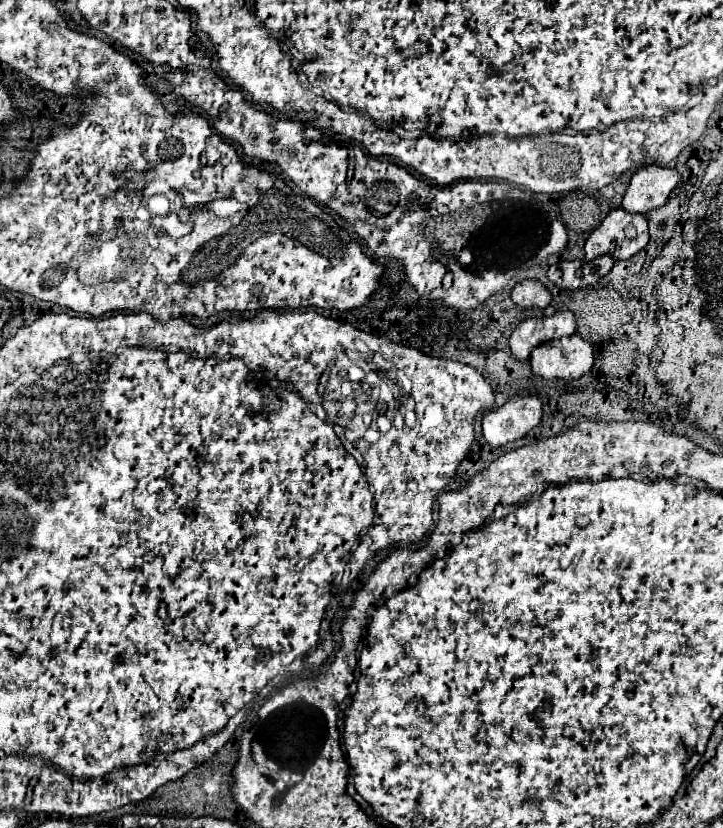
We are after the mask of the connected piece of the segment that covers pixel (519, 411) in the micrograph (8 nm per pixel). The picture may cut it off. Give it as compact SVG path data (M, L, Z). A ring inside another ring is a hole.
M515 395L505 405L483 415L483 437L491 447L517 441L541 421L541 399Z

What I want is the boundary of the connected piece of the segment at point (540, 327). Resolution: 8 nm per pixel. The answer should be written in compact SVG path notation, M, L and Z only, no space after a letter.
M557 311L551 317L531 317L521 321L511 337L509 337L509 345L511 345L511 353L519 359L519 361L529 361L529 353L531 349L535 349L541 343L549 343L555 341L563 335L573 335L575 331L575 315L571 311Z

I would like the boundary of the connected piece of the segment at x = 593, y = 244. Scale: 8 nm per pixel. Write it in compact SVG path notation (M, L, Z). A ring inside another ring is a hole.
M613 209L585 241L585 259L609 253L619 261L639 253L649 241L649 229L641 221L647 221L647 217L627 213L625 209Z

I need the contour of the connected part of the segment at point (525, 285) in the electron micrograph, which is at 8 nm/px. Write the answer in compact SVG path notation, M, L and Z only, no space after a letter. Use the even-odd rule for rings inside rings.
M525 279L515 285L511 299L519 307L547 307L551 303L551 293L537 279Z

